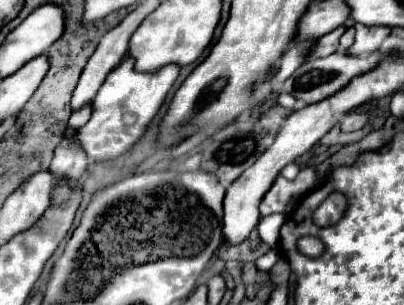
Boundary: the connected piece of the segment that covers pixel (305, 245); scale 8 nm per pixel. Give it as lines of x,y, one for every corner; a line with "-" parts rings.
303,236
303,238
297,240
297,250
299,250
301,254
309,256
309,258
317,258
317,256
321,256
321,254
325,252
325,246
323,246
323,242
321,242
319,238
315,238
315,236

